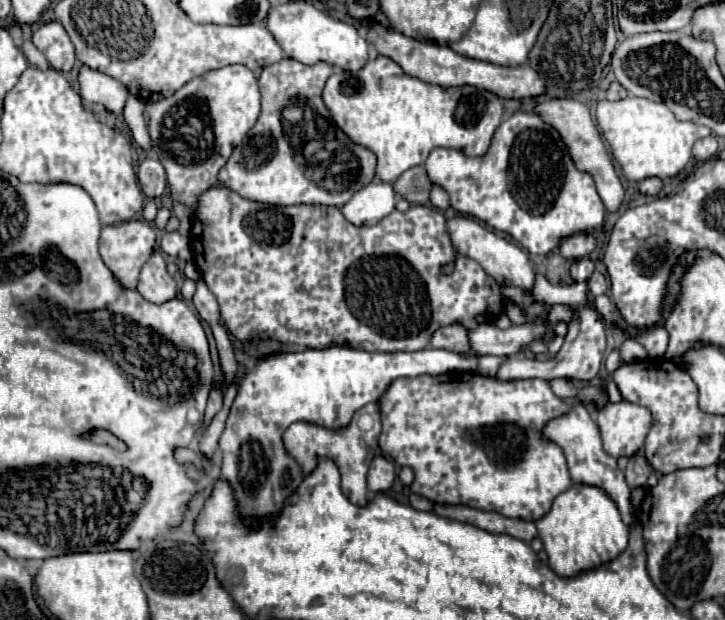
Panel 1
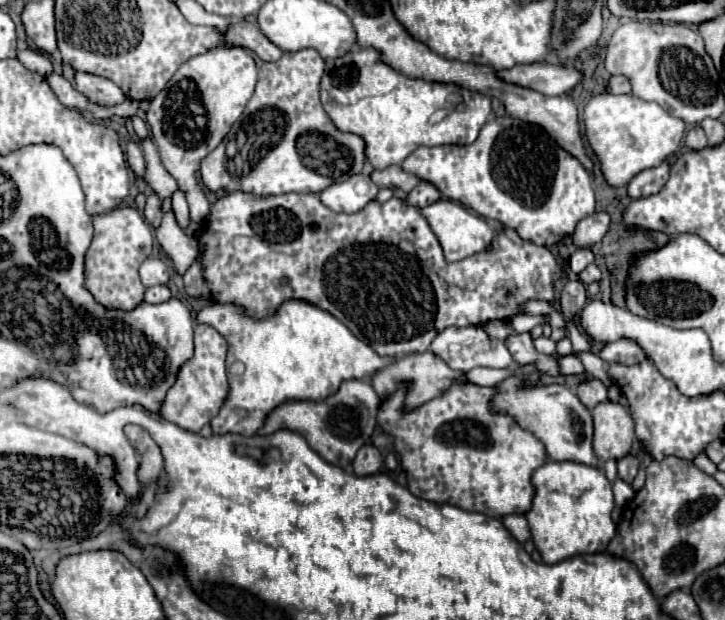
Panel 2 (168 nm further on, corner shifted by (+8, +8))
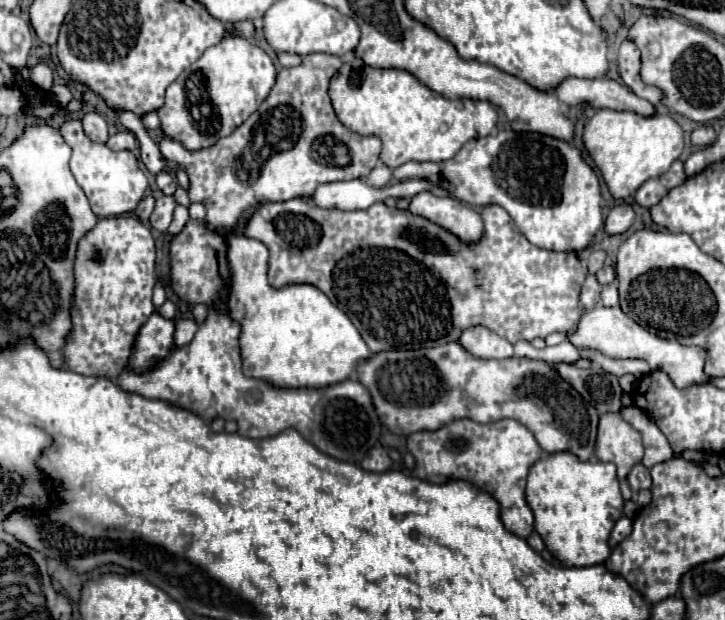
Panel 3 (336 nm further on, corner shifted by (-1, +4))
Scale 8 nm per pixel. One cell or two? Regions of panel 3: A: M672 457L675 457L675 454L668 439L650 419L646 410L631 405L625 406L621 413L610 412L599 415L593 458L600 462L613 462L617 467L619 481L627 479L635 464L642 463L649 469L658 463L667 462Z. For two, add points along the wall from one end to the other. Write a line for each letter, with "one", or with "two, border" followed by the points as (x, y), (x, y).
A: two, border (621, 413), (641, 436), (643, 447), (641, 462)

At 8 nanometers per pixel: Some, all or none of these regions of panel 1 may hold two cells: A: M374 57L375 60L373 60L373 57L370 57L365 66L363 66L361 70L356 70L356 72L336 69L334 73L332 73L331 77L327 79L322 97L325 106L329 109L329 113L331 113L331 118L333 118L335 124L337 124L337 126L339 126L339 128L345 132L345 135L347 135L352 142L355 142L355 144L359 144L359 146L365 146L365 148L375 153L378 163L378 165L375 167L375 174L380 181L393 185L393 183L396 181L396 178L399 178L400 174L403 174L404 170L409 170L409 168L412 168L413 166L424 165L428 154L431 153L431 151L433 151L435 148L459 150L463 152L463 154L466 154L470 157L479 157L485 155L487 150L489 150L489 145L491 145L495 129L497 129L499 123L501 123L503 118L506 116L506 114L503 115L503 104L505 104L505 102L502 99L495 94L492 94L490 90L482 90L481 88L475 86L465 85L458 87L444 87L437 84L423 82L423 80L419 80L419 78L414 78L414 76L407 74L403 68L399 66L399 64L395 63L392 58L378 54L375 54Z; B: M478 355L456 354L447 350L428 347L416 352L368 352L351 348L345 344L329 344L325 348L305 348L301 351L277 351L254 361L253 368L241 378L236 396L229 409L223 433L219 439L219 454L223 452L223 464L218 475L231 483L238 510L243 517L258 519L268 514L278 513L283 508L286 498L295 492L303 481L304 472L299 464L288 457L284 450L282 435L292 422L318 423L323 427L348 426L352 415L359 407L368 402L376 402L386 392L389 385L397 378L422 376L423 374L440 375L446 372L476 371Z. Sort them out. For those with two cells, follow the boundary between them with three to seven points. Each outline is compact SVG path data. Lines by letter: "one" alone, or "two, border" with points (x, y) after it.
A: one
B: one

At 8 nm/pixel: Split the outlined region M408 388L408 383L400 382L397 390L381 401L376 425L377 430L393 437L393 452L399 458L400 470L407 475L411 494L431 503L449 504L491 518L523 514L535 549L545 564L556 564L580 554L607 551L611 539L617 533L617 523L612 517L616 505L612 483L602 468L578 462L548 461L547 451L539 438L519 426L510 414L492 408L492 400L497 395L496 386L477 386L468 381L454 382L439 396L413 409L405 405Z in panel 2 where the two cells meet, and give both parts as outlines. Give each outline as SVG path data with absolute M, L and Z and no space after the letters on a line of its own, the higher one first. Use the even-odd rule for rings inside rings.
M400 382L397 390L387 396L385 400L381 401L379 409L377 409L376 415L376 425L377 430L392 436L394 439L394 453L399 458L400 470L405 471L408 480L408 490L411 494L415 495L417 498L422 498L422 500L435 503L435 504L449 504L451 506L462 508L462 510L467 510L470 512L480 512L480 514L485 514L491 518L501 519L503 516L509 514L525 514L529 512L532 506L533 498L535 498L535 485L533 485L533 473L537 468L543 466L548 461L547 451L543 442L539 441L539 438L534 436L527 429L522 428L517 424L515 418L512 418L510 414L504 414L504 412L495 411L492 408L492 400L494 400L495 395L497 395L496 386L477 386L477 384L472 384L471 382L454 382L449 386L448 390L435 396L425 404L417 406L417 408L408 409L405 405L405 398L407 396L407 389L409 388L408 383Z
M547 461L533 473L533 485L535 498L524 516L542 563L556 564L572 556L607 551L617 533L617 523L612 517L616 505L612 483L602 468L578 462Z

